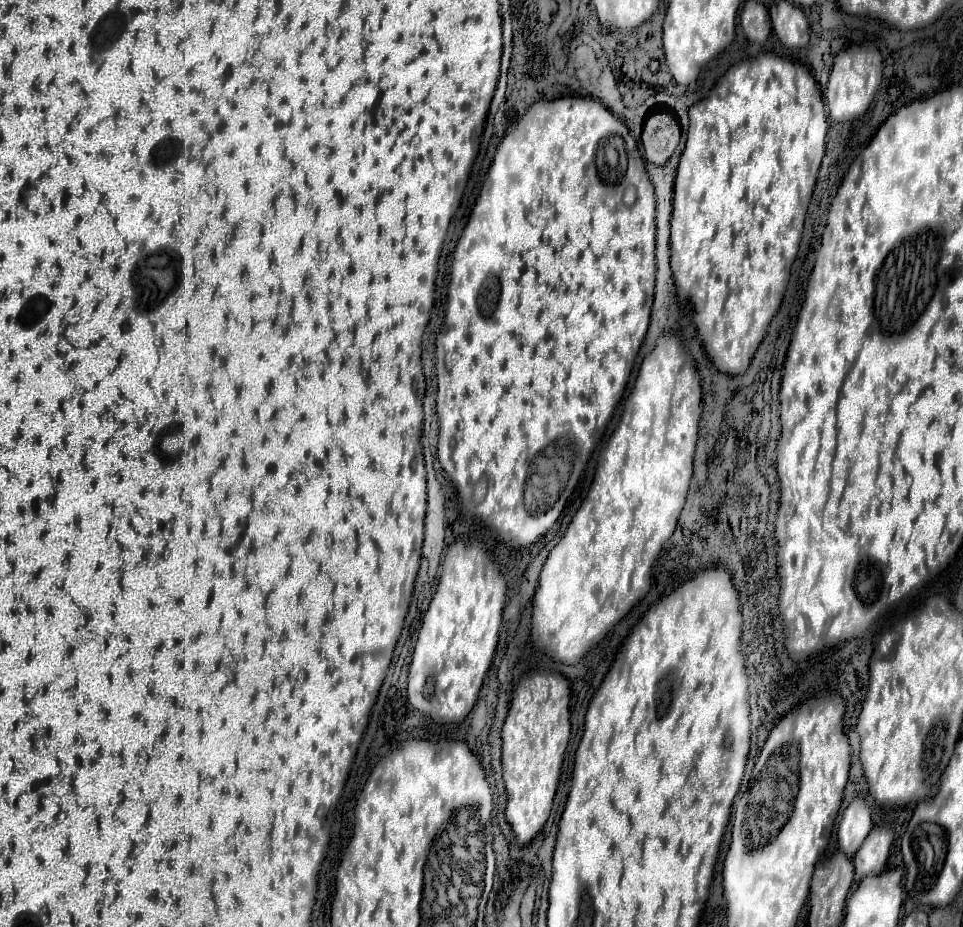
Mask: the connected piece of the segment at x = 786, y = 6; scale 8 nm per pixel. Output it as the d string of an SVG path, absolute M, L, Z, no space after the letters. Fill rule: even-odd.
M776 1L776 5L770 7L770 17L774 33L784 47L800 49L808 45L808 19L802 9L788 1Z

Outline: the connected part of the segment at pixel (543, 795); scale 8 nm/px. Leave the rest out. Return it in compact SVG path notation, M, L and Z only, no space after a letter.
M529 672L518 683L502 727L502 777L506 783L506 819L518 843L530 843L546 825L558 789L564 751L570 741L570 689L562 675Z

